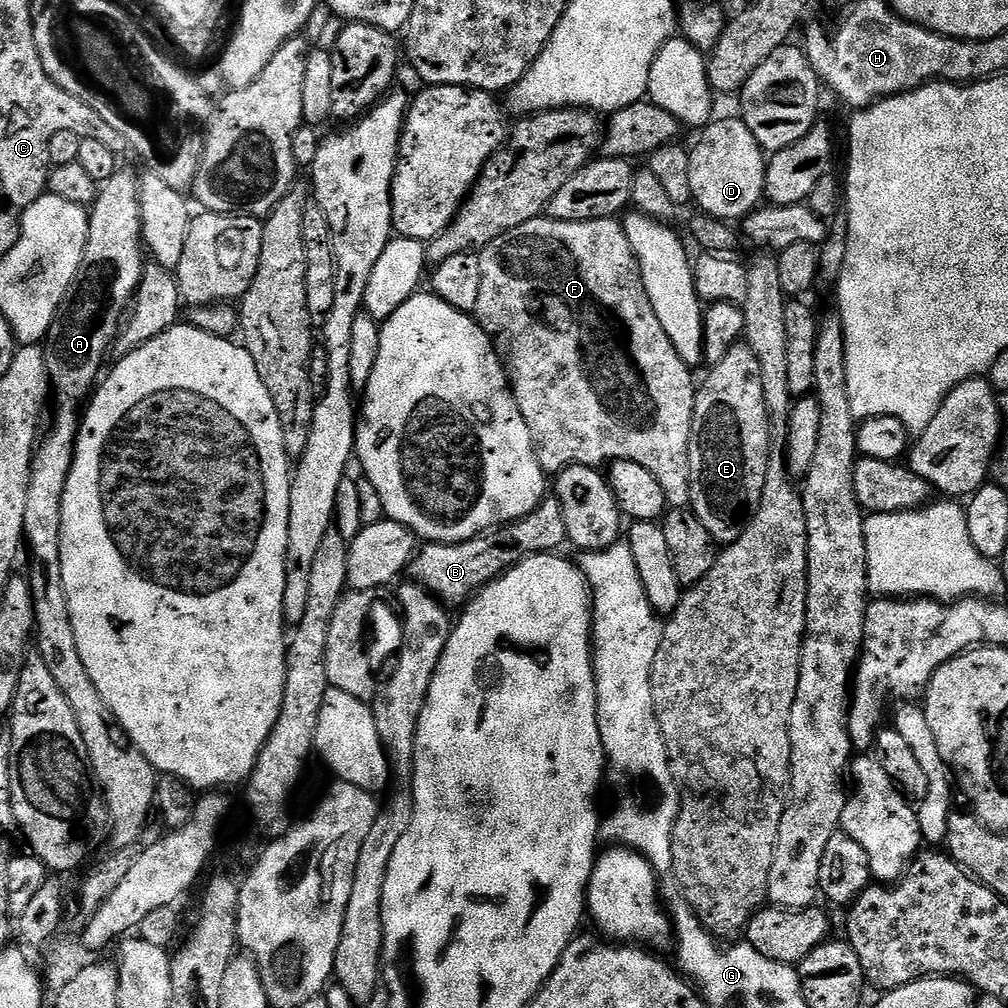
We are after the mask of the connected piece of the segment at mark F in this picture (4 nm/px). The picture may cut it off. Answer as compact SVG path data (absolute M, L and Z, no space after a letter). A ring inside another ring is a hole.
M547 218L531 220L490 242L479 253L479 257L482 286L478 290L478 306L474 319L480 329L492 339L496 353L500 356L512 397L516 400L522 418L526 418L532 445L536 448L536 457L545 473L559 474L571 464L595 468L615 460L629 460L645 467L656 478L671 509L687 507L691 503L689 442L697 385L694 380L692 384L693 369L686 362L682 362L682 358L678 358L674 342L666 338L666 330L662 330L662 322L658 322L658 314L654 314L654 306L650 306L640 267L624 233L623 223L616 218L582 222L562 222Z

